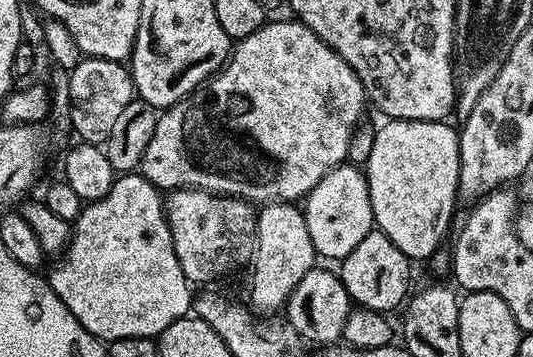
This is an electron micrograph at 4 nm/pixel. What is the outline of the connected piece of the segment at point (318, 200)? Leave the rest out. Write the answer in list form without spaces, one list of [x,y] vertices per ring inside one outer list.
[[[344,162],[337,165],[313,190],[308,192],[305,197],[305,207],[303,208],[303,217],[309,226],[309,238],[313,238],[313,246],[320,257],[328,256],[332,262],[338,262],[346,258],[349,250],[365,238],[375,228],[375,211],[373,202],[369,202],[369,186],[367,185],[367,173],[362,167],[354,168],[351,162]]]

